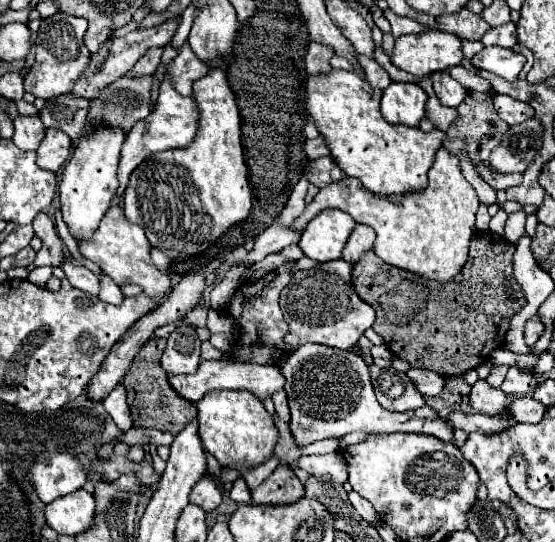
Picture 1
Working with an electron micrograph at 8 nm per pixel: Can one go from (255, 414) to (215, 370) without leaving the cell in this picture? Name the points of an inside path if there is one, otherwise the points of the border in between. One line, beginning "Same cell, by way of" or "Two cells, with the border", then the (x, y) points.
Two cells, with the border (196, 404), (208, 393), (223, 390), (249, 391), (263, 402)

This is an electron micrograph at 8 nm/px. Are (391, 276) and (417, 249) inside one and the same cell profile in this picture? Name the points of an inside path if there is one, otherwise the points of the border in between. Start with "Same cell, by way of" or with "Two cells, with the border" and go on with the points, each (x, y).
Two cells, with the border (373, 250), (388, 265), (421, 275), (433, 282), (449, 283), (456, 275), (460, 274), (460, 271), (469, 261), (469, 246), (477, 230)

